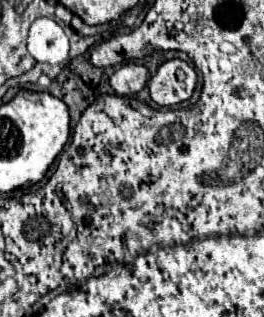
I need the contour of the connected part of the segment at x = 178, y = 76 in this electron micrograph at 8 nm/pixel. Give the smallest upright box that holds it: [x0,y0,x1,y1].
[150,58,196,106]

